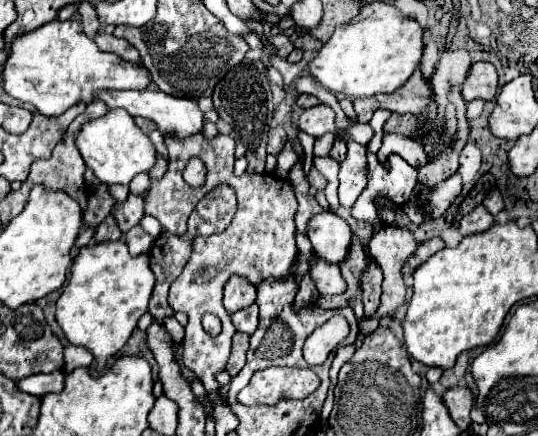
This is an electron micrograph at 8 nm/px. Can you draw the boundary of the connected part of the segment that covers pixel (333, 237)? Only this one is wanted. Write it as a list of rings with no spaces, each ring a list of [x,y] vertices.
[[[322,212],[320,216],[314,216],[312,224],[308,226],[308,238],[314,252],[338,266],[348,258],[352,246],[350,236],[350,226],[334,212]]]

